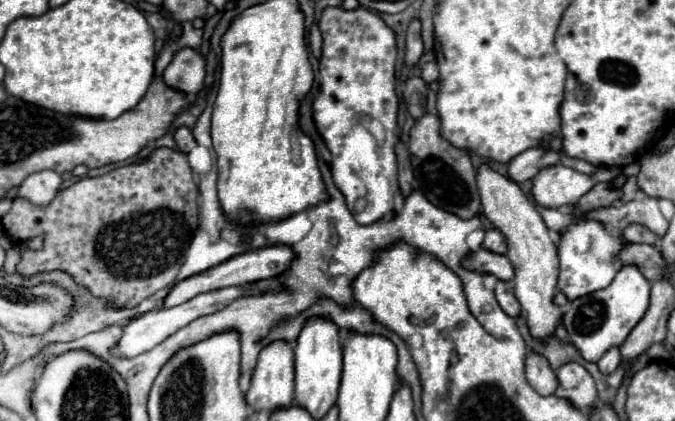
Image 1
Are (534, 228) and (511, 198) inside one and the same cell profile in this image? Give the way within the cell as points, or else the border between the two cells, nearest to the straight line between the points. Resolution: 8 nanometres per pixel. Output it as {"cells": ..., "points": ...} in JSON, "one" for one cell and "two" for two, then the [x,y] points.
{"cells":"one","points":[[535,227]]}

